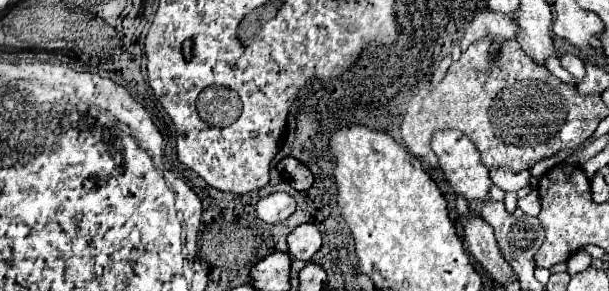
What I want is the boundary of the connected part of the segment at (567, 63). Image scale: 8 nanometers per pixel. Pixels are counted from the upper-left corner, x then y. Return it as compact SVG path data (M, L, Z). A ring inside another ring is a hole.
M564 53L562 57L560 57L560 65L564 67L564 69L568 69L570 71L570 75L576 79L576 81L582 81L584 79L584 63L582 63L582 59L578 59L576 55L572 55L572 53Z

